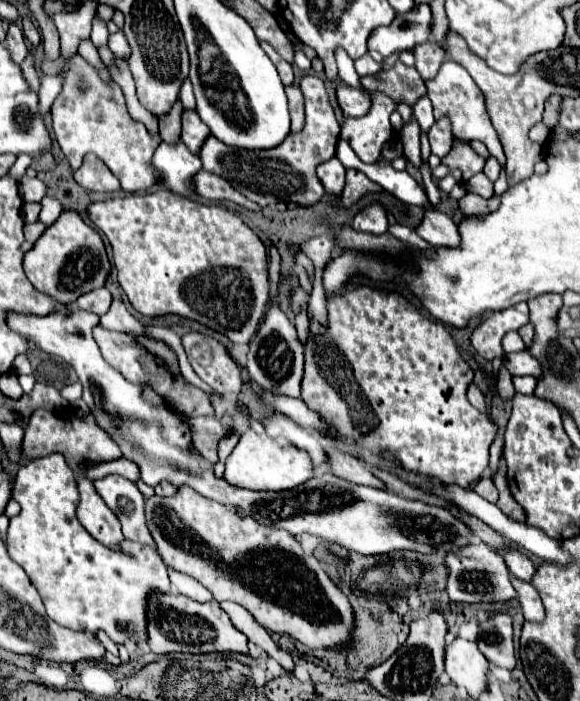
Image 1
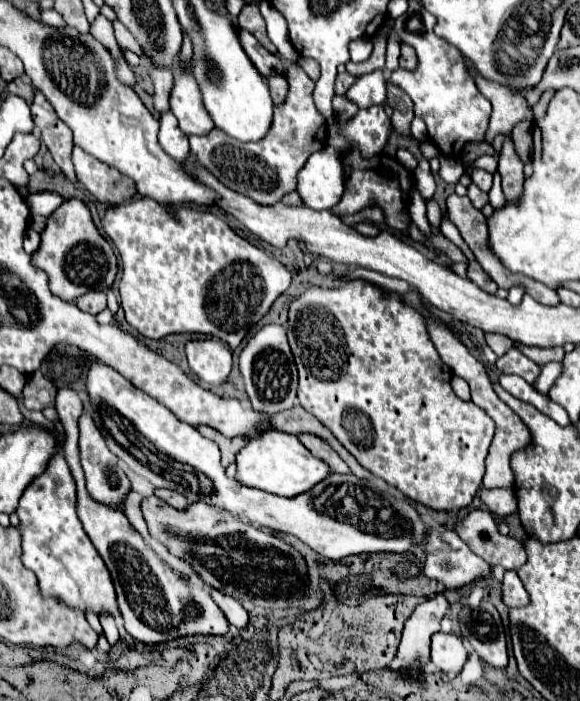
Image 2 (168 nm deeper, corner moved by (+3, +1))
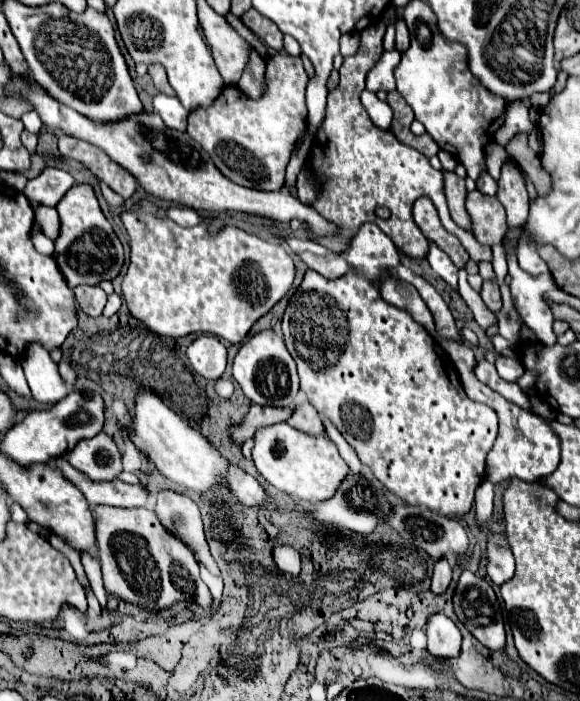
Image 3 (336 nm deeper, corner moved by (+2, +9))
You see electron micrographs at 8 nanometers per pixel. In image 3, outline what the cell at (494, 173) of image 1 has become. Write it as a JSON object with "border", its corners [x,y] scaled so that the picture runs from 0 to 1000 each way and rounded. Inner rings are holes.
{"border":[[[829,247],[826,250],[826,255],[822,255],[822,267],[826,267],[826,272],[829,275],[836,275],[836,278],[853,278],[857,275],[857,258],[843,250],[843,247]]]}

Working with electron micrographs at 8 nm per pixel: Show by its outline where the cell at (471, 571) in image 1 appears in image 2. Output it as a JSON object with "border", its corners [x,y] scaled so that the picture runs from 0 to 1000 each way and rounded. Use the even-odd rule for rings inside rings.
{"border":[[[741,749],[741,760],[734,760],[734,772],[728,775],[734,800],[731,800],[731,820],[741,826],[752,826],[766,832],[769,840],[790,840],[810,829],[834,826],[845,820],[845,806],[831,800],[793,766],[783,755],[772,755],[766,749]]]}

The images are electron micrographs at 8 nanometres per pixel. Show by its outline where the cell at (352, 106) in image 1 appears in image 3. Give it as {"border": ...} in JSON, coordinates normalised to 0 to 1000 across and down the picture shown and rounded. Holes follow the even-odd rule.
{"border":[[[664,73],[657,78],[657,84],[647,90],[647,96],[633,104],[633,130],[650,133],[650,130],[678,130],[681,127],[681,110],[678,110],[678,98],[684,96],[691,84],[691,76],[681,73]]]}

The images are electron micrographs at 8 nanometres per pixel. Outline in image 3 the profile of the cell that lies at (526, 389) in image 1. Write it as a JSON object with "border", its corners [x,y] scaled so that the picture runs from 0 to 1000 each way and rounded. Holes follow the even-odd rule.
{"border":[[[860,509],[853,515],[857,532],[864,535],[864,541],[871,544],[891,544],[902,535],[902,521],[895,521],[895,515],[881,512],[881,509]]]}

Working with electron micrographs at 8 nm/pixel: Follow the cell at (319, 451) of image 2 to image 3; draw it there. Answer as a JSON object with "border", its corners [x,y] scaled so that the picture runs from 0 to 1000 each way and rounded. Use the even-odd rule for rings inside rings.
{"border":[[[516,575],[509,581],[509,589],[502,592],[502,598],[495,601],[502,609],[516,612],[516,615],[526,615],[533,621],[560,621],[560,609],[557,609],[557,601],[550,595],[550,589],[543,586],[543,581],[536,575]]]}

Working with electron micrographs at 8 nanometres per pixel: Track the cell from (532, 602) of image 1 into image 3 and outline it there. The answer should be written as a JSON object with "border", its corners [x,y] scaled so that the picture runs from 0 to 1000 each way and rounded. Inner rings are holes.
{"border":[[[850,763],[840,772],[840,820],[853,835],[874,832],[888,820],[888,800],[874,772],[864,763]]]}

